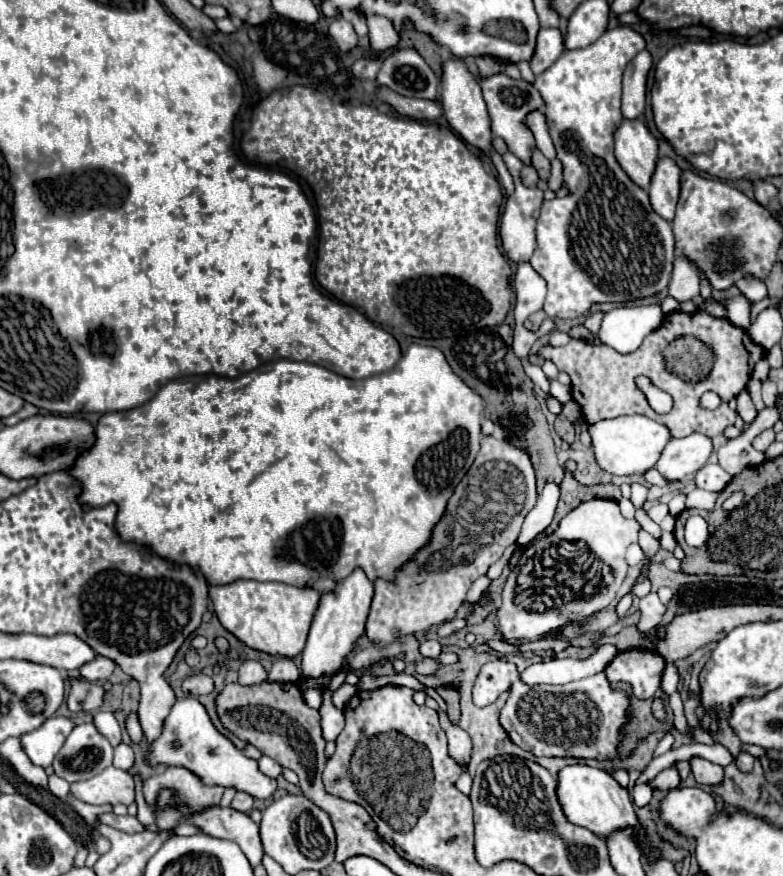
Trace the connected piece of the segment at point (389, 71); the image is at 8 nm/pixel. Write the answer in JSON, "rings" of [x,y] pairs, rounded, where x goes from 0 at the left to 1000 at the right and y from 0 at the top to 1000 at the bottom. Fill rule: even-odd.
{"rings":[[[531,57],[498,59],[483,80],[480,98],[493,98],[521,112],[554,114],[559,107],[559,89]]]}

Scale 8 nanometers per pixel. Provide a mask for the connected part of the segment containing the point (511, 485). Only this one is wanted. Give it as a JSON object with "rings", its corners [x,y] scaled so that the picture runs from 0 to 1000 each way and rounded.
{"rings":[[[618,498],[613,507],[613,516],[603,530],[603,534],[595,539],[590,550],[582,555],[567,591],[557,598],[552,607],[552,616],[547,623],[542,623],[513,651],[508,653],[506,667],[493,664],[493,662],[480,662],[478,664],[478,685],[473,694],[473,703],[467,710],[467,726],[470,731],[483,740],[498,737],[506,726],[516,726],[524,721],[531,721],[534,712],[539,717],[542,708],[577,708],[587,689],[595,685],[595,676],[600,667],[610,660],[618,658],[623,646],[631,644],[633,639],[641,637],[646,626],[659,619],[669,589],[679,582],[685,575],[685,546],[682,537],[677,530],[677,523],[672,514],[664,514],[646,502],[633,502],[628,498]]]}

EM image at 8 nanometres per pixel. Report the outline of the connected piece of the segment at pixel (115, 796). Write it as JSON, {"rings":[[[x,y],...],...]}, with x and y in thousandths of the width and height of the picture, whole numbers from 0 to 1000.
{"rings":[[[138,874],[133,881],[115,890],[95,893],[92,906],[112,918],[161,918],[171,916],[171,890],[166,881]]]}

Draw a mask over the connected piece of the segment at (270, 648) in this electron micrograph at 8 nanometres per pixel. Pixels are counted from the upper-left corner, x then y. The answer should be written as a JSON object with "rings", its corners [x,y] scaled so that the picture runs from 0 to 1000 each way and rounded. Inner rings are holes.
{"rings":[[[301,662],[289,669],[268,669],[271,687],[281,712],[307,733],[330,744],[375,751],[386,747],[398,703],[409,692],[409,678],[398,671],[378,671],[358,664]]]}

